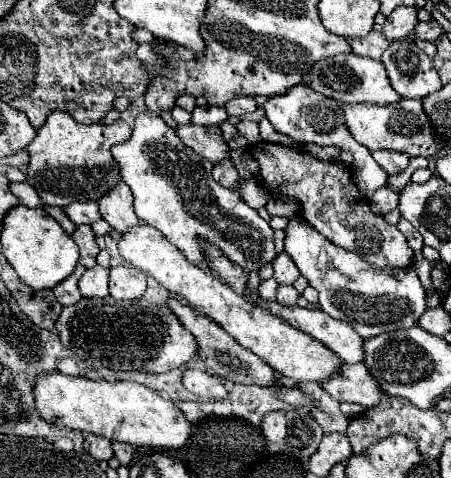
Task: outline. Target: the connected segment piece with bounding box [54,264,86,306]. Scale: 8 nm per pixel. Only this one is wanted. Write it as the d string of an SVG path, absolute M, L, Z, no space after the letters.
M76 266L74 268L74 272L66 278L66 280L62 280L62 284L58 284L56 288L54 288L54 294L56 294L56 298L60 300L60 304L62 306L70 306L70 304L76 304L80 298L82 298L82 294L80 294L80 290L78 290L78 280L80 280L80 276L84 274L84 266Z

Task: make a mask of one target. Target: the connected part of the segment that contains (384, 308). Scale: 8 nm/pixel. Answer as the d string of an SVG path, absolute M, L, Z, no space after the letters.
M302 218L290 220L284 238L284 250L294 260L308 284L318 290L320 310L336 320L348 322L362 338L416 324L426 310L426 292L422 290L412 266L372 268L362 256L332 244Z

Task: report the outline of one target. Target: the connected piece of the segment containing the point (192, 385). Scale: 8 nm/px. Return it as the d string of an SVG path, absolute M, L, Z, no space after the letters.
M186 370L182 374L182 384L186 390L196 394L198 398L208 398L208 400L222 400L226 396L226 388L222 380L206 370Z

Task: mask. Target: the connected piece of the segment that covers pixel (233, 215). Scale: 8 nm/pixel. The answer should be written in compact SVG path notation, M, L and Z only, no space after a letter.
M150 110L138 112L132 136L112 146L112 156L120 166L122 180L132 190L138 218L160 230L190 262L196 262L196 266L208 272L208 264L204 264L204 256L200 256L200 248L196 248L196 232L208 236L208 240L216 240L216 244L220 244L232 260L244 264L248 272L276 258L274 230L270 224L236 192L214 182L212 162L180 144L176 132L160 114Z

